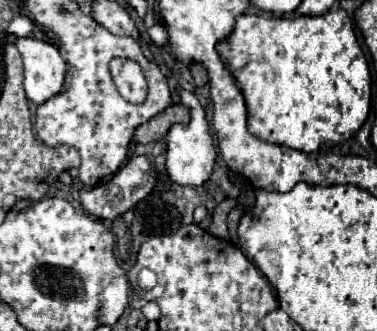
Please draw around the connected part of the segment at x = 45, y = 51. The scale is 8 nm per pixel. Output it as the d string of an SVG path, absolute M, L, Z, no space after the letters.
M21 37L17 49L21 51L25 65L25 93L29 101L43 105L61 91L67 63L57 47L33 37Z

